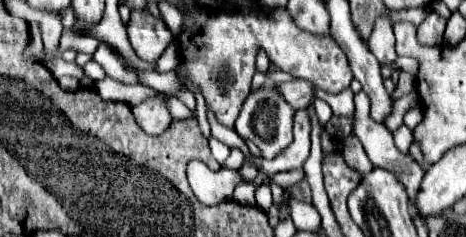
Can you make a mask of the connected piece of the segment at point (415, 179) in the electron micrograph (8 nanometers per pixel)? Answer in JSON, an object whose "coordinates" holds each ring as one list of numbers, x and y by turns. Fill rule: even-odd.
{"coordinates":[[358,91,356,97,354,97,354,101,356,101,354,135,360,139,360,143,364,145,366,153,368,153,368,157,370,157,370,161,372,161,374,165,380,165,382,169,390,171,392,175,398,175,398,181,406,187,408,201,414,205,414,203,416,203,416,195,418,195,418,187,420,187,420,183,422,183,422,175,424,175,426,171,414,161,412,155,404,155,404,153,400,153,400,151,396,149,394,137,392,137,392,133,390,133,384,125,374,123,374,121,370,119,370,97,368,97,364,91]]}

